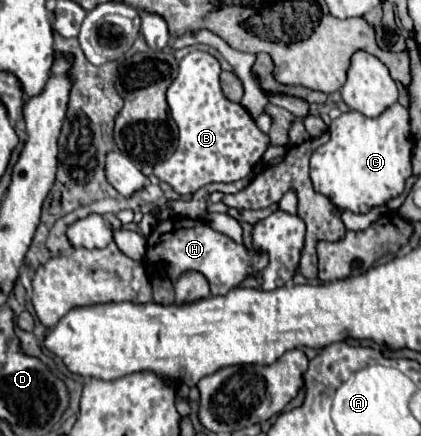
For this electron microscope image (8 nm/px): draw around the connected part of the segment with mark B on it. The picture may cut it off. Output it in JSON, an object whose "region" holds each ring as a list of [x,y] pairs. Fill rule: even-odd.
{"region":[[[195,50],[181,60],[179,74],[167,90],[171,116],[179,126],[179,146],[167,162],[153,168],[153,174],[181,196],[191,196],[205,184],[245,178],[269,146],[269,136],[257,128],[249,112],[219,94],[219,74],[217,58]]]}

